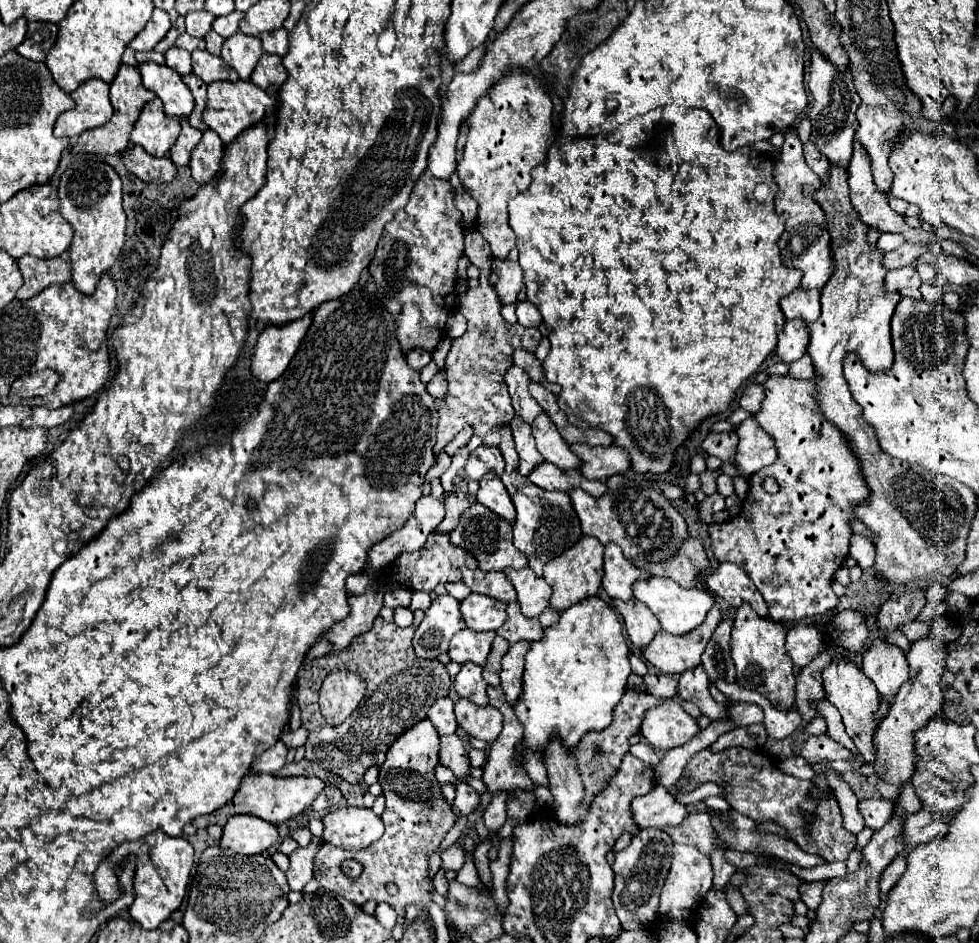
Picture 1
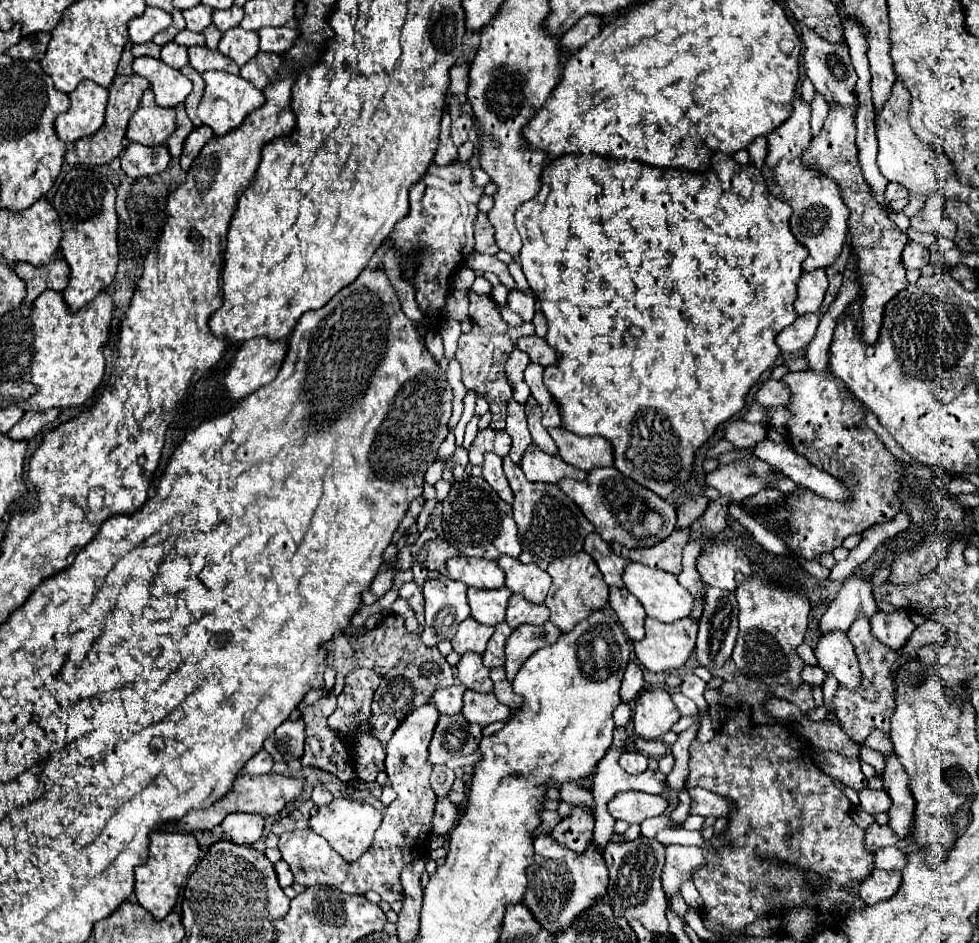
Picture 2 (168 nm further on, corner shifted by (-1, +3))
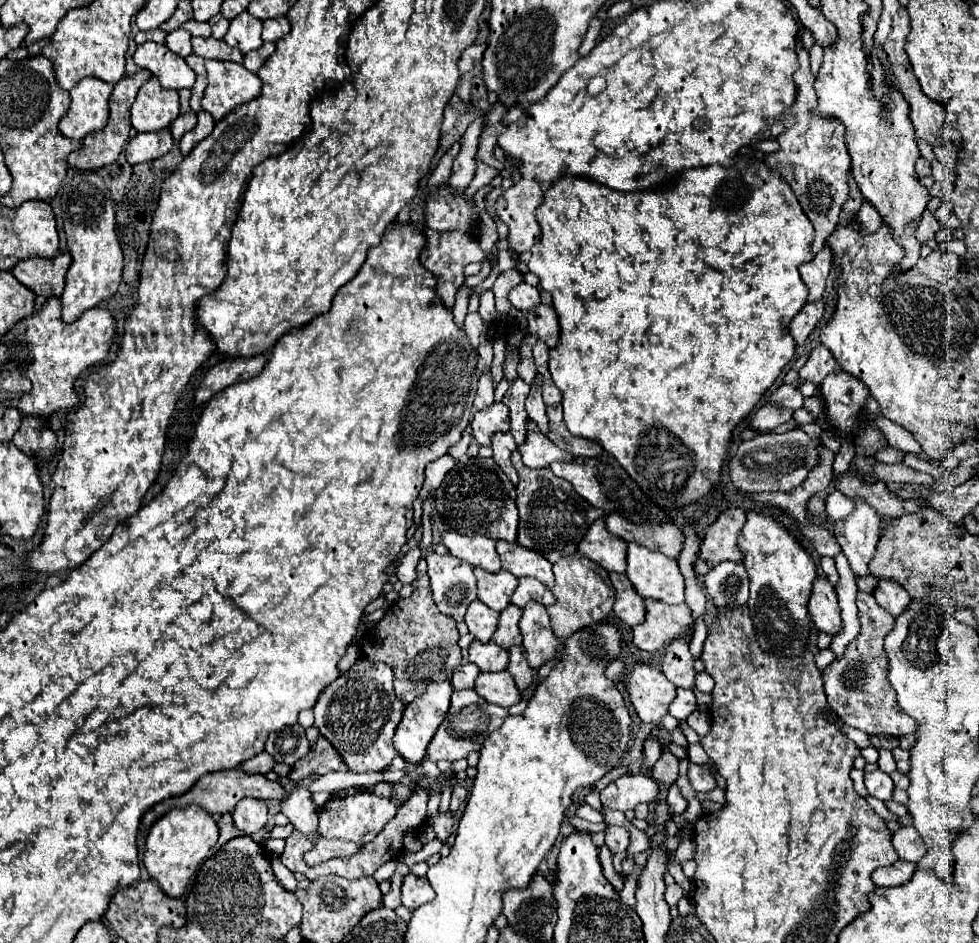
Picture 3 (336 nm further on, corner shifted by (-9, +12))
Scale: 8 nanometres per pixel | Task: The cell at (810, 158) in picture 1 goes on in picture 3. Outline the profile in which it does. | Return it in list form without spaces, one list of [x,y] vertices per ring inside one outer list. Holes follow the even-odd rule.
[[[813,45],[813,49],[811,49],[811,71],[815,77],[819,75],[821,65],[823,65],[823,49],[819,45]]]

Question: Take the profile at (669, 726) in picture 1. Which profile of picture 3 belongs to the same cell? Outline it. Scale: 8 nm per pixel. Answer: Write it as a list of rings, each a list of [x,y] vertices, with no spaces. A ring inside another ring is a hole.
[[[635,665],[627,671],[623,683],[629,689],[629,699],[641,721],[659,725],[659,721],[669,713],[677,687],[661,671],[649,665]]]

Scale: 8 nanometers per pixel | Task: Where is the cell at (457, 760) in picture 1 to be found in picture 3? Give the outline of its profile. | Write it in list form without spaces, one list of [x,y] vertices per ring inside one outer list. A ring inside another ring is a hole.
[[[455,691],[451,695],[451,707],[445,715],[445,721],[443,725],[437,729],[433,741],[429,743],[429,749],[427,749],[427,755],[433,763],[441,761],[441,759],[447,759],[447,761],[457,761],[457,759],[463,759],[467,757],[471,751],[479,751],[485,737],[499,729],[507,717],[507,709],[505,707],[499,707],[499,705],[491,705],[487,701],[483,701],[475,691]]]

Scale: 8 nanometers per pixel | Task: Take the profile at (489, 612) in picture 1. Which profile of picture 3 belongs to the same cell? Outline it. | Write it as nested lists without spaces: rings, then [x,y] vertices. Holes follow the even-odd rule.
[[[475,567],[475,577],[479,599],[493,611],[503,611],[519,585],[519,579],[505,569],[501,569],[501,573],[487,573],[485,569]]]

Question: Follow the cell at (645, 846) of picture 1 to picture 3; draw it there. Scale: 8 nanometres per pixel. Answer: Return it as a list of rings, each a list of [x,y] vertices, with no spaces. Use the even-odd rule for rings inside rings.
[[[607,827],[607,831],[605,831],[605,845],[613,851],[613,855],[627,853],[629,833],[623,827]]]

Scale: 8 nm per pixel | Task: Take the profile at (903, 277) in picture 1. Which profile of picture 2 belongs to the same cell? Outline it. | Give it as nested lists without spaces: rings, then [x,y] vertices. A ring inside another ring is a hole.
[[[913,240],[907,242],[907,246],[903,248],[903,266],[907,270],[911,268],[923,268],[929,262],[929,250]]]

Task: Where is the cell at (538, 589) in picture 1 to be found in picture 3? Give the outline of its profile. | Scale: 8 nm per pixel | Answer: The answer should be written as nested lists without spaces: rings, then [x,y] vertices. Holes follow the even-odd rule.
[[[497,541],[497,553],[501,557],[503,569],[513,573],[515,577],[533,577],[549,589],[555,585],[555,577],[551,571],[553,565],[545,557],[541,557],[541,553],[507,541]]]

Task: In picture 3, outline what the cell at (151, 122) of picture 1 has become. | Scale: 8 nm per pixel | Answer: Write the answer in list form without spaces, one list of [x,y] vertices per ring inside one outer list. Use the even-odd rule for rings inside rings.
[[[151,77],[137,93],[131,105],[131,125],[137,131],[161,131],[179,117],[179,95],[163,89],[157,77]]]

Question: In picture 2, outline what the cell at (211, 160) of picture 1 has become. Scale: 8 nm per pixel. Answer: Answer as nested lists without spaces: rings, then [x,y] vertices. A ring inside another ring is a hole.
[[[199,126],[199,128],[195,128],[195,130],[187,136],[187,140],[185,140],[185,144],[183,144],[183,156],[181,156],[181,168],[183,168],[183,170],[189,170],[191,162],[197,158],[197,154],[201,152],[201,148],[203,148],[211,138],[213,138],[213,130],[209,130],[209,126]]]

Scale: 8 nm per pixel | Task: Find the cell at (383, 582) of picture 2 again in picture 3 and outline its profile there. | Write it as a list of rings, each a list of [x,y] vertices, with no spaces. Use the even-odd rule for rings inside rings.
[[[409,549],[405,553],[405,557],[401,559],[401,563],[395,569],[395,575],[397,575],[397,579],[401,583],[411,583],[415,579],[415,567],[417,567],[419,559],[421,559],[421,551],[419,549]]]

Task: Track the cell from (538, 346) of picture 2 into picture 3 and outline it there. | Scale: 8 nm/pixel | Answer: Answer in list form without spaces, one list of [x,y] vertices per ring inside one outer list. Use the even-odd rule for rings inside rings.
[[[537,305],[527,311],[527,329],[553,349],[559,341],[559,321],[555,309],[551,305]]]

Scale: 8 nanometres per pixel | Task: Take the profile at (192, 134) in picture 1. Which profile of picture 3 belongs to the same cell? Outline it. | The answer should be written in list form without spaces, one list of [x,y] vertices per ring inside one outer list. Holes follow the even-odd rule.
[[[181,89],[179,97],[181,97],[181,113],[171,123],[171,133],[173,133],[173,139],[177,143],[181,141],[185,131],[189,131],[189,129],[193,129],[197,125],[197,113],[193,113],[193,109],[189,109],[189,89]]]

